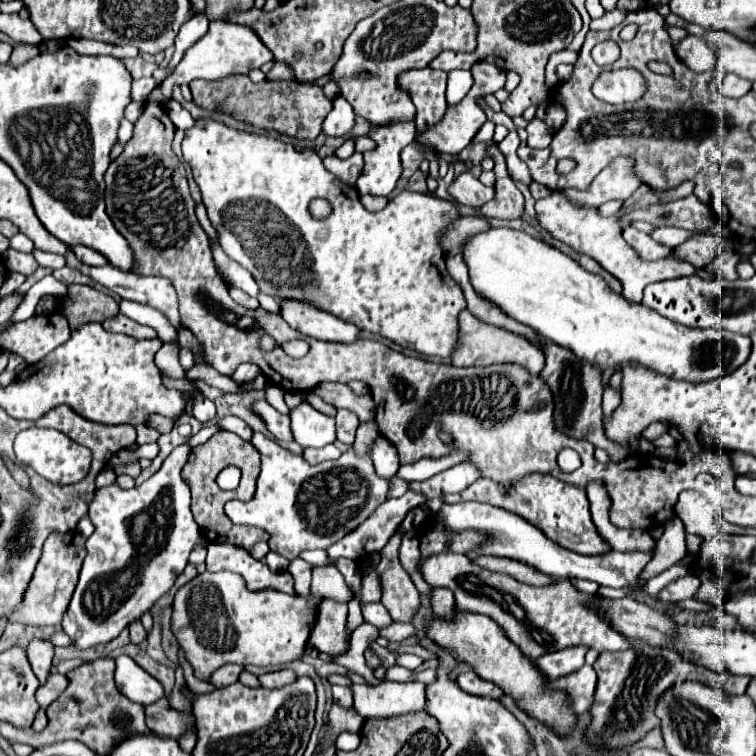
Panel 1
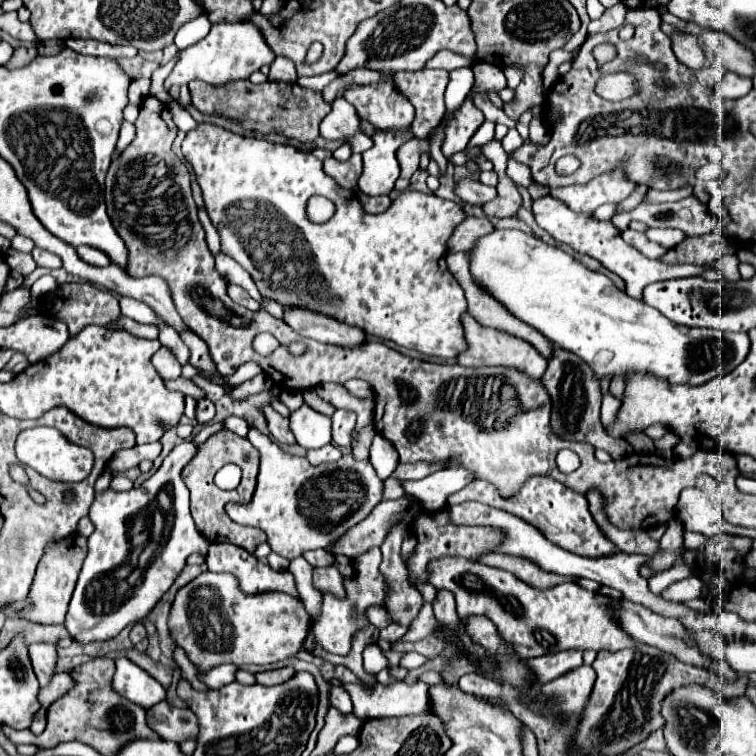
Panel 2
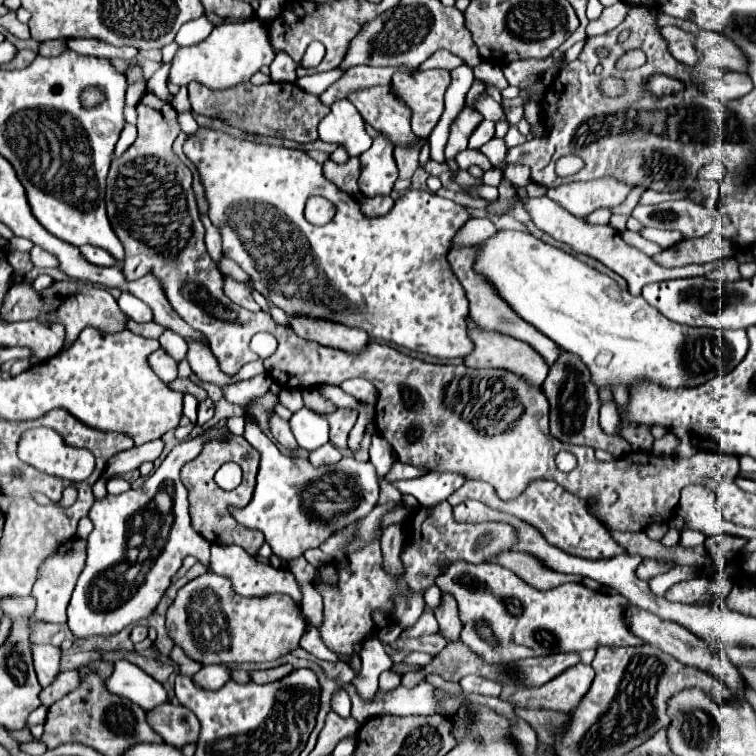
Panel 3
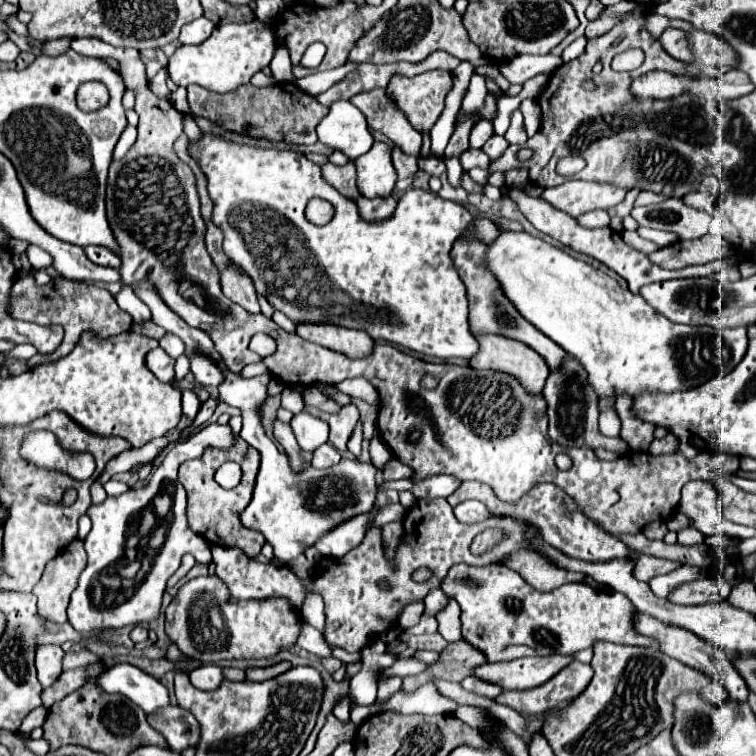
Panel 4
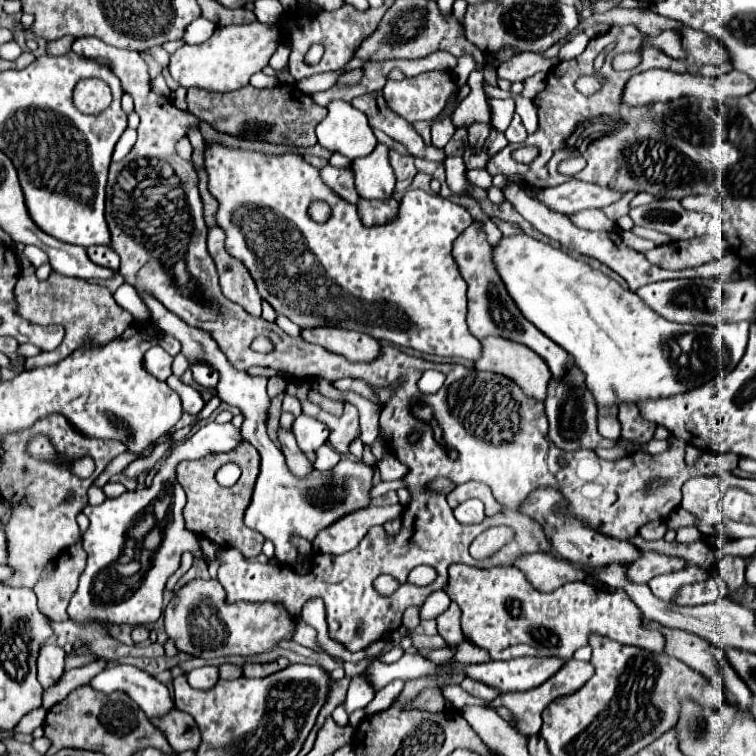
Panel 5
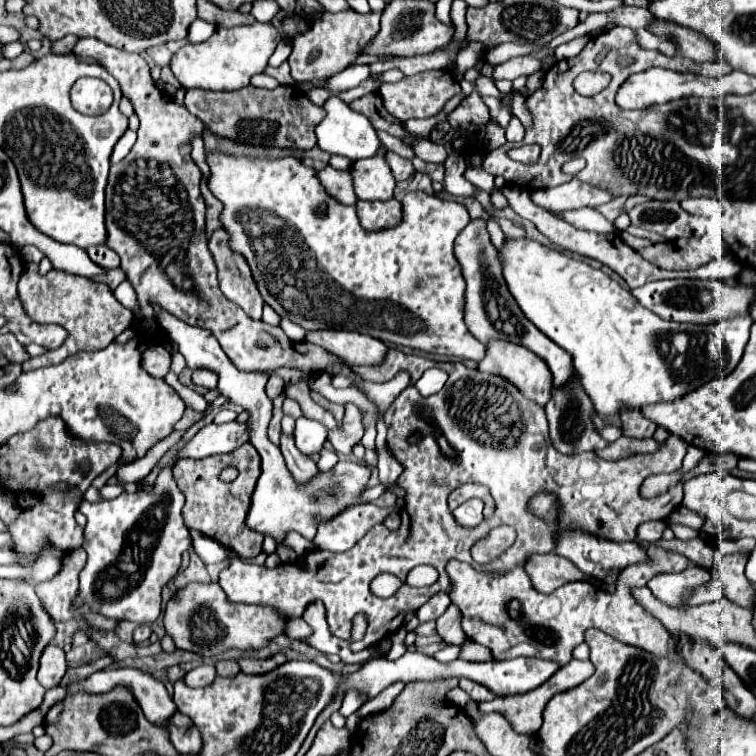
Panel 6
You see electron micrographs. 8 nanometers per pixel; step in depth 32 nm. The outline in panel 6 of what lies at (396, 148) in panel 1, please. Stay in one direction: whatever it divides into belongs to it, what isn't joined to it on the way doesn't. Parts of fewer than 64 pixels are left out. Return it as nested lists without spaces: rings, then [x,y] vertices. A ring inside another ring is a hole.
[[[380,152],[376,158],[356,160],[350,168],[350,174],[358,200],[392,200],[396,180],[384,160],[384,152]]]

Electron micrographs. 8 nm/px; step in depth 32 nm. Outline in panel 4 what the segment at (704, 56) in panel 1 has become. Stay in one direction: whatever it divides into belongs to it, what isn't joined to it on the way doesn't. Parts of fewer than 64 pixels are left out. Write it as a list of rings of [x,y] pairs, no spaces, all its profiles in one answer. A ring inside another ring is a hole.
[[[668,28],[668,30],[664,30],[664,32],[658,36],[658,42],[662,44],[662,48],[664,48],[672,58],[684,60],[684,62],[690,62],[690,60],[692,60],[692,54],[690,54],[688,44],[686,44],[686,32]]]

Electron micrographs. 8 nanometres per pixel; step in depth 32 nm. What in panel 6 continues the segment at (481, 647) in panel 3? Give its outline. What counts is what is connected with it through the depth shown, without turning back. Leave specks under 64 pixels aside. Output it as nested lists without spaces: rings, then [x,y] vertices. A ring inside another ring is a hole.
[[[650,544],[646,552],[652,562],[628,566],[624,572],[620,572],[620,586],[616,594],[606,594],[602,588],[596,588],[590,582],[570,582],[560,586],[552,594],[542,594],[532,586],[530,576],[522,568],[514,568],[504,576],[490,576],[476,572],[466,562],[450,560],[446,564],[446,572],[454,584],[450,600],[462,612],[462,628],[466,636],[490,648],[496,660],[526,656],[550,660],[558,666],[564,666],[570,662],[572,648],[584,642],[586,628],[600,628],[624,644],[632,644],[664,658],[668,656],[670,634],[658,618],[644,610],[640,602],[636,602],[632,590],[646,586],[646,582],[660,572],[684,572],[690,560],[680,552],[666,550],[658,544]],[[556,604],[560,604],[558,612]]]

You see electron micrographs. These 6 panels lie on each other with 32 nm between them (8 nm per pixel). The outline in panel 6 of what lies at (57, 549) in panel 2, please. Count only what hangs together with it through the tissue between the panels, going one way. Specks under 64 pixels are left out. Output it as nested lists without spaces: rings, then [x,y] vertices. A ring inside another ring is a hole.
[[[82,548],[68,552],[62,570],[52,580],[40,582],[36,586],[36,592],[40,600],[44,600],[44,608],[48,608],[48,614],[54,622],[74,618],[72,608],[78,596],[78,574],[84,568],[84,560],[86,552]]]

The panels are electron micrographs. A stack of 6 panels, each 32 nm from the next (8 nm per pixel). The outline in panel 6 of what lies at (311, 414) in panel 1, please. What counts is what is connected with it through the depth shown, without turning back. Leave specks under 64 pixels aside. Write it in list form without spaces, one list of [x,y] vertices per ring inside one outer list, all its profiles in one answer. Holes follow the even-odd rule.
[[[310,418],[296,420],[296,446],[302,454],[318,454],[322,450],[322,444],[326,442],[326,428]]]

